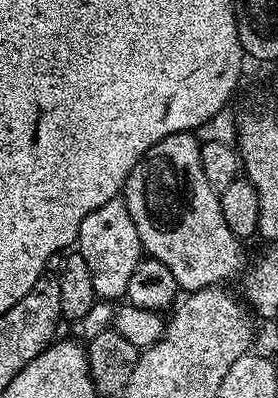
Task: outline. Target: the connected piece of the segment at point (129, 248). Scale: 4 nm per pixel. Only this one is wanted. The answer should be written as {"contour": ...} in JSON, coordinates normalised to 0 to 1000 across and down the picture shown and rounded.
{"contour":[[[450,500],[388,505],[288,558],[273,631],[295,641],[302,658],[317,658],[342,746],[399,759],[421,756],[421,744],[424,751],[450,746],[460,698],[475,698],[475,678],[489,678],[496,661],[518,651],[504,588],[489,588],[489,558],[475,558],[475,538],[460,538]]]}

